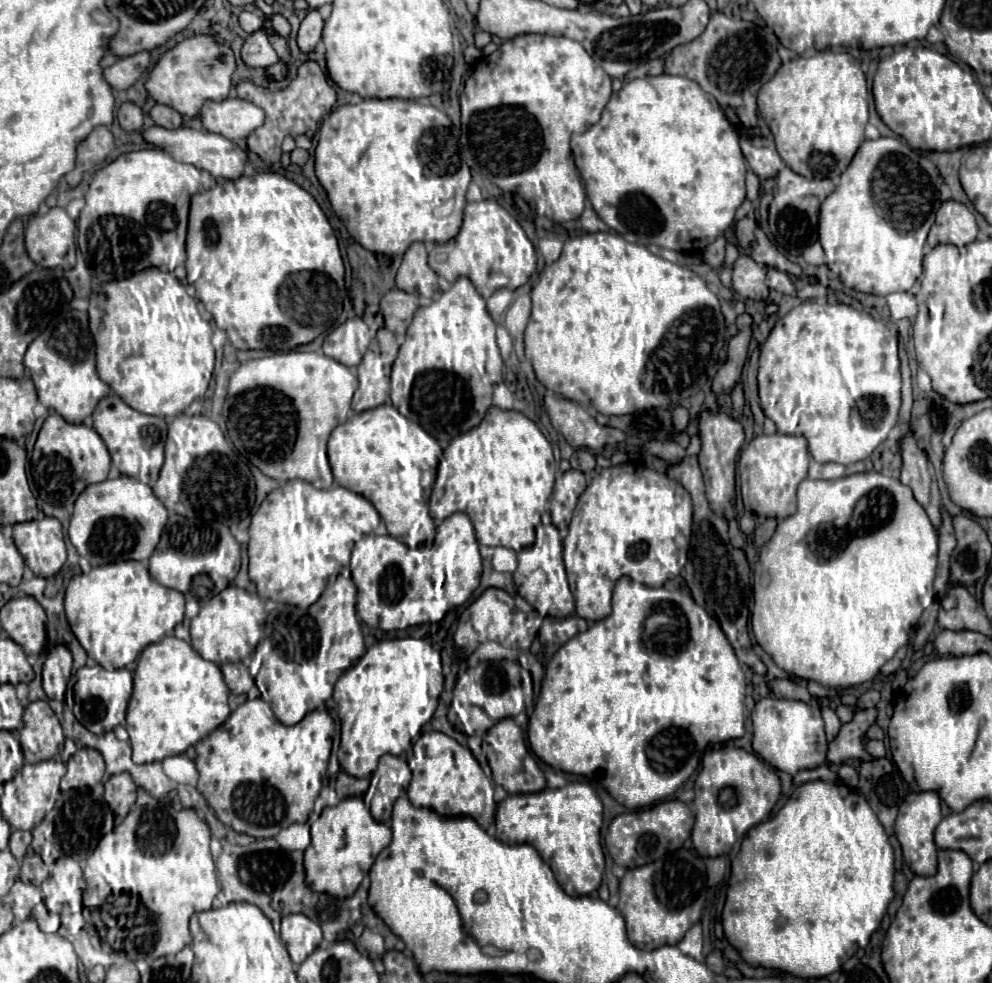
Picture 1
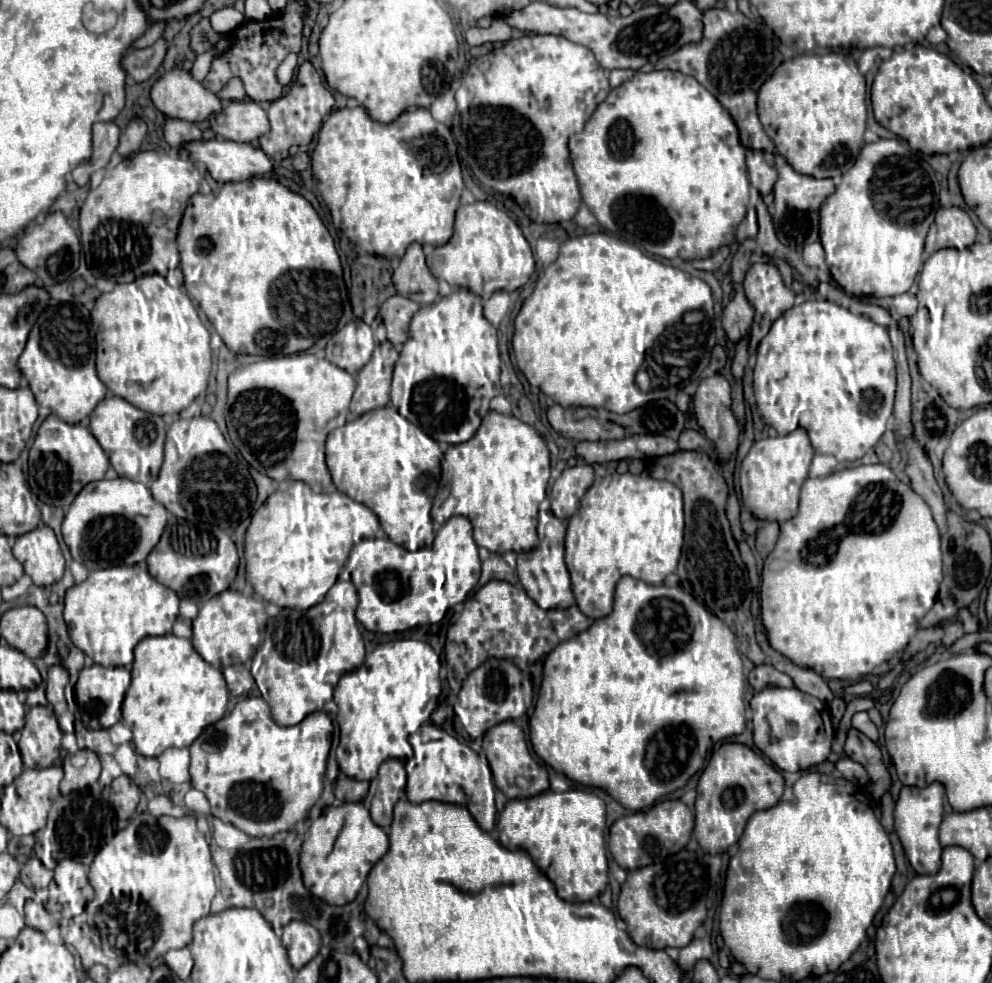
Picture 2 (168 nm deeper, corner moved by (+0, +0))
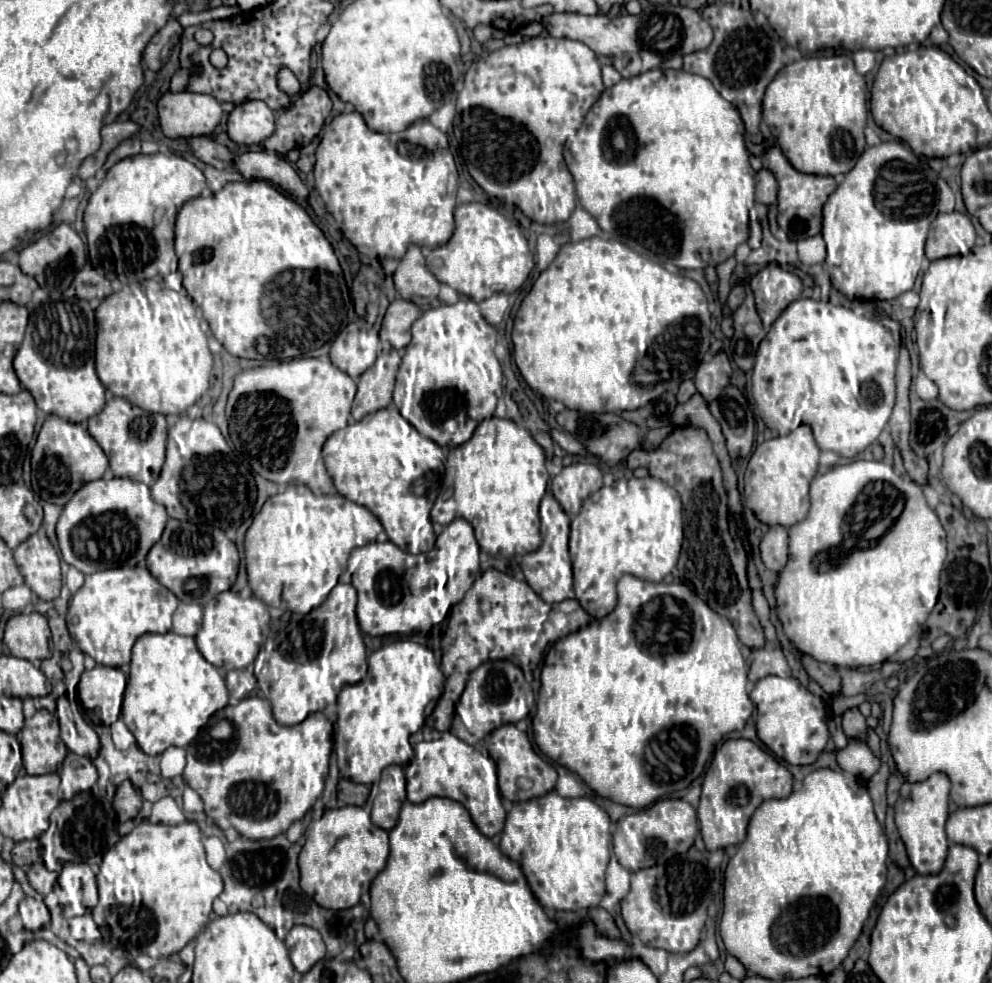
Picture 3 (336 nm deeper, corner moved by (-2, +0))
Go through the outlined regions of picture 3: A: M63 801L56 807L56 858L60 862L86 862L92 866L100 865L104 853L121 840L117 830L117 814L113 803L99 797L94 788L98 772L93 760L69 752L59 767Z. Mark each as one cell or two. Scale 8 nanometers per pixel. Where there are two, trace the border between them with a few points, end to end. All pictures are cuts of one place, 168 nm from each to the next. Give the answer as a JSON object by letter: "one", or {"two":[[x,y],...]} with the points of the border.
{"A":{"two":[[93,790],[80,792],[69,799],[63,800]]}}

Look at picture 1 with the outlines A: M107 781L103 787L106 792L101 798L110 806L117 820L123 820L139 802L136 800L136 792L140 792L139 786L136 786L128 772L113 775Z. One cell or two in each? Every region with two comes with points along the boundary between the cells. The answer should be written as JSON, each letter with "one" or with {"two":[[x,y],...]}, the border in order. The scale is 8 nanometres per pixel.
{"A":"one"}

